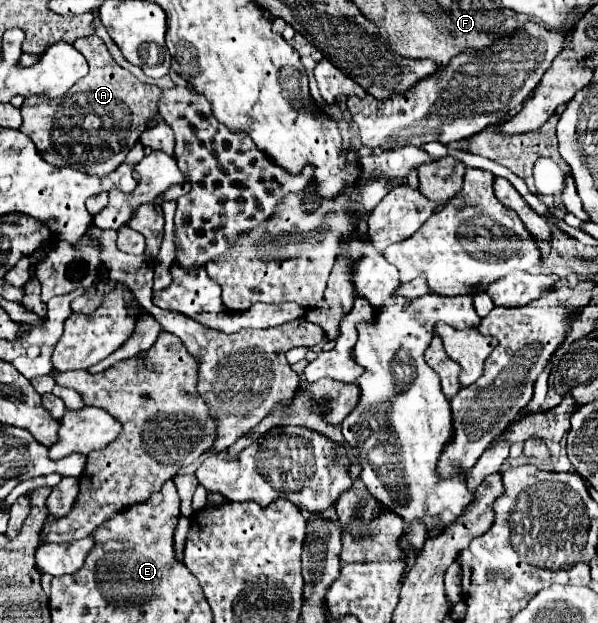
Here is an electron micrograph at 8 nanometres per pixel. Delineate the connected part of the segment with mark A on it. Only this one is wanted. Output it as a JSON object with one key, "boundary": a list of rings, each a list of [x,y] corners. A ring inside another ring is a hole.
{"boundary":[[[97,35],[77,39],[73,45],[81,47],[83,57],[89,61],[89,75],[73,85],[65,97],[25,99],[21,107],[21,133],[35,143],[47,163],[69,165],[103,177],[123,163],[129,149],[145,131],[147,119],[157,115],[161,89],[141,81],[135,85],[135,75],[111,59],[105,43]]]}

